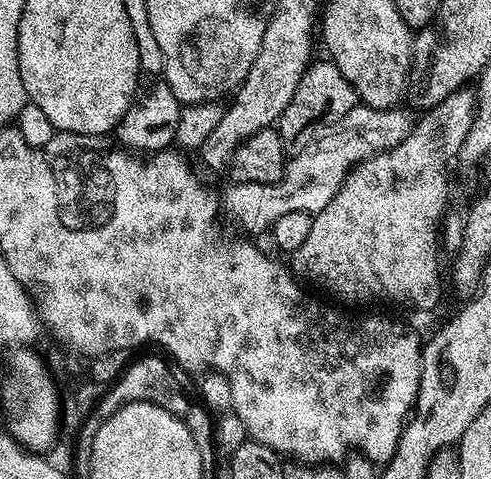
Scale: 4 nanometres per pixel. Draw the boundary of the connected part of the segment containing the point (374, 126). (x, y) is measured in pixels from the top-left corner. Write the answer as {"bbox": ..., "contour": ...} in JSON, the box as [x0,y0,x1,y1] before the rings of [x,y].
{"bbox":[222,103,413,234],"contour":[[[357,103],[337,125],[331,125],[327,131],[320,134],[316,140],[310,142],[306,148],[297,153],[291,154],[284,162],[284,174],[280,181],[274,183],[232,183],[229,189],[222,193],[222,209],[229,213],[238,224],[252,233],[267,234],[272,224],[282,215],[290,215],[290,211],[302,211],[303,213],[317,214],[338,195],[342,183],[347,179],[348,173],[356,165],[361,165],[366,159],[370,159],[379,153],[385,153],[387,149],[398,147],[402,139],[412,132],[413,118],[408,118],[403,113],[403,108],[393,107],[391,109],[375,109],[363,103]]]}

